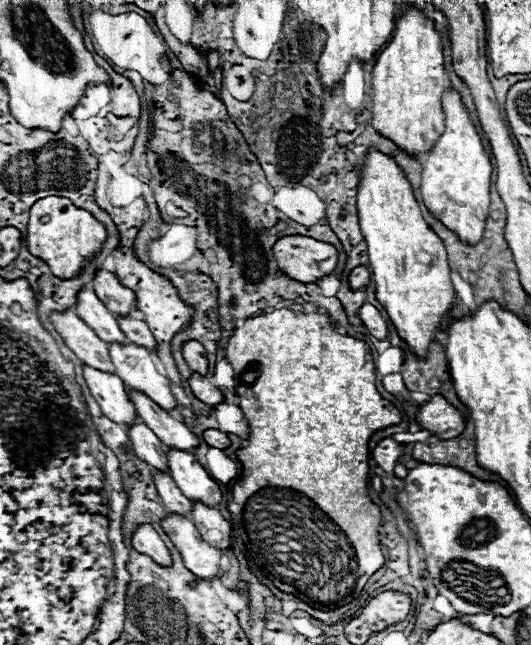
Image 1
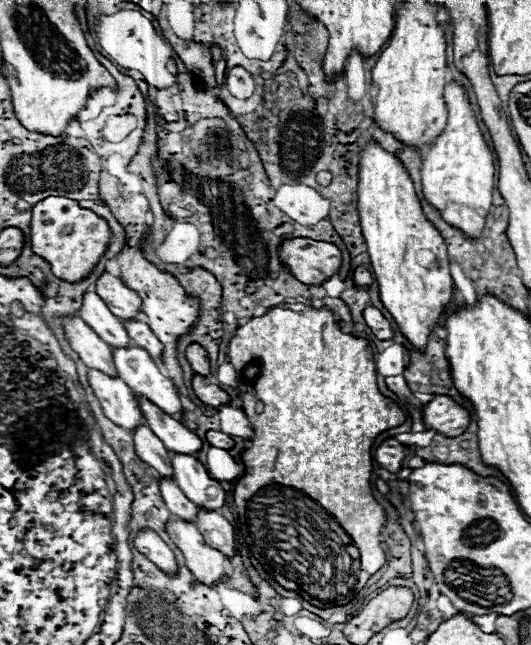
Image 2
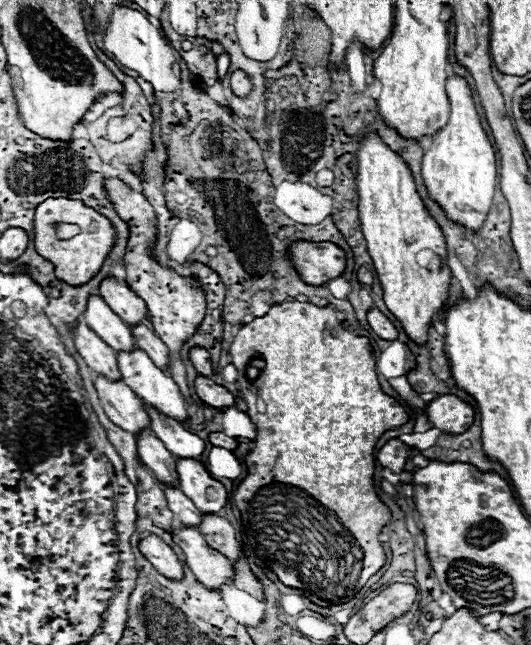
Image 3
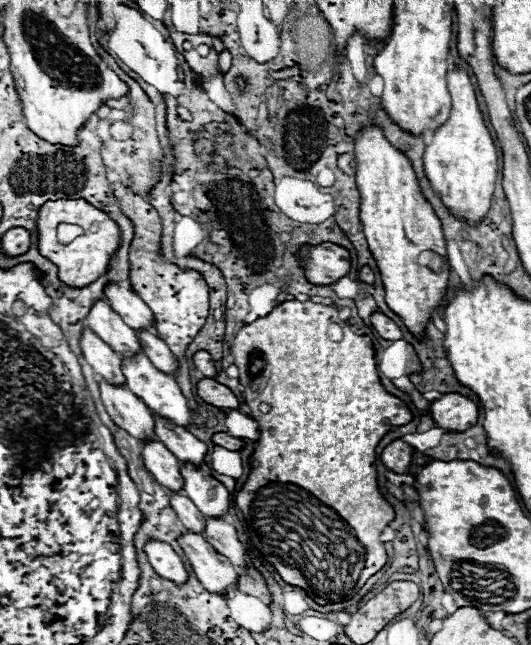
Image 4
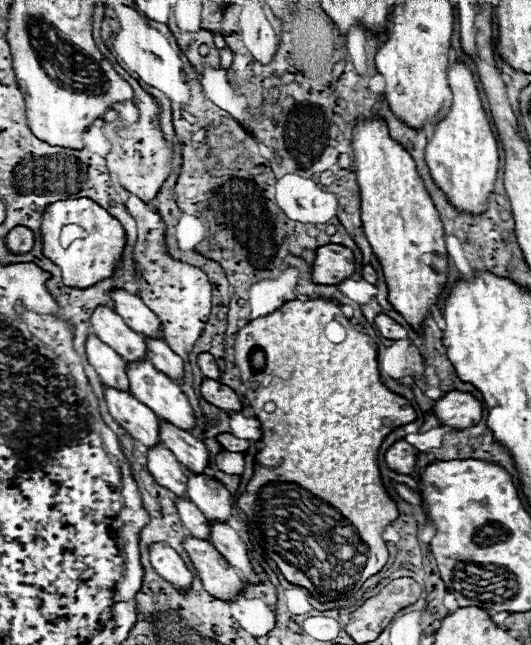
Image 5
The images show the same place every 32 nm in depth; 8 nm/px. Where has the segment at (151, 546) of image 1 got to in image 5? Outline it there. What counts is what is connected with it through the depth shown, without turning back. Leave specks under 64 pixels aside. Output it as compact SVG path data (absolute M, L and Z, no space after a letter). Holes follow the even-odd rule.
M154 544L150 548L150 562L154 566L154 570L168 582L174 584L176 590L186 590L192 586L192 578L194 574L188 570L186 562L180 558L180 554L176 554L170 546L162 546L162 544Z

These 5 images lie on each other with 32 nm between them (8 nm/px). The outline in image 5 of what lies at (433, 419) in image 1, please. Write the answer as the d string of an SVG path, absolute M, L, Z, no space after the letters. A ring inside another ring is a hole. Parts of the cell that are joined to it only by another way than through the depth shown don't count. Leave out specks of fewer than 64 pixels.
M448 392L434 406L436 418L442 426L450 426L456 430L464 430L468 426L476 426L476 422L484 416L482 400L474 398L470 392Z

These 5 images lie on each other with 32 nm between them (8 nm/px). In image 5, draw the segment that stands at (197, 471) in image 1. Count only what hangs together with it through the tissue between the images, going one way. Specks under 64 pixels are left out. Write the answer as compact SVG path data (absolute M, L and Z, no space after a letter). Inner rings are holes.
M188 474L188 498L208 520L226 522L232 516L232 494L212 476Z

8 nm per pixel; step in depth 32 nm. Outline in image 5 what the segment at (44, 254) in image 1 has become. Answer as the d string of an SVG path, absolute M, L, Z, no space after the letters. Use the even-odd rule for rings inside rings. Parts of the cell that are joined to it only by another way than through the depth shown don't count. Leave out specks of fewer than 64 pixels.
M74 198L74 200L58 200L46 208L42 214L42 238L44 238L44 254L56 262L62 270L62 280L72 288L88 288L100 280L112 278L116 268L122 262L126 232L122 224L100 204L90 198ZM66 224L76 224L88 232L88 238L72 242L68 248L60 246L60 230Z

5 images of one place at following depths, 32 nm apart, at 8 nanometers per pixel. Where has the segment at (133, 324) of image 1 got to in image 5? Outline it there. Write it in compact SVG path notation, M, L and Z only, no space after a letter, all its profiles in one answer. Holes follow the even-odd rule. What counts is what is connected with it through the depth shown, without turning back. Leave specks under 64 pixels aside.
M146 338L146 342L148 342L148 358L156 366L156 370L180 382L184 378L184 360L178 354L174 354L164 340Z

